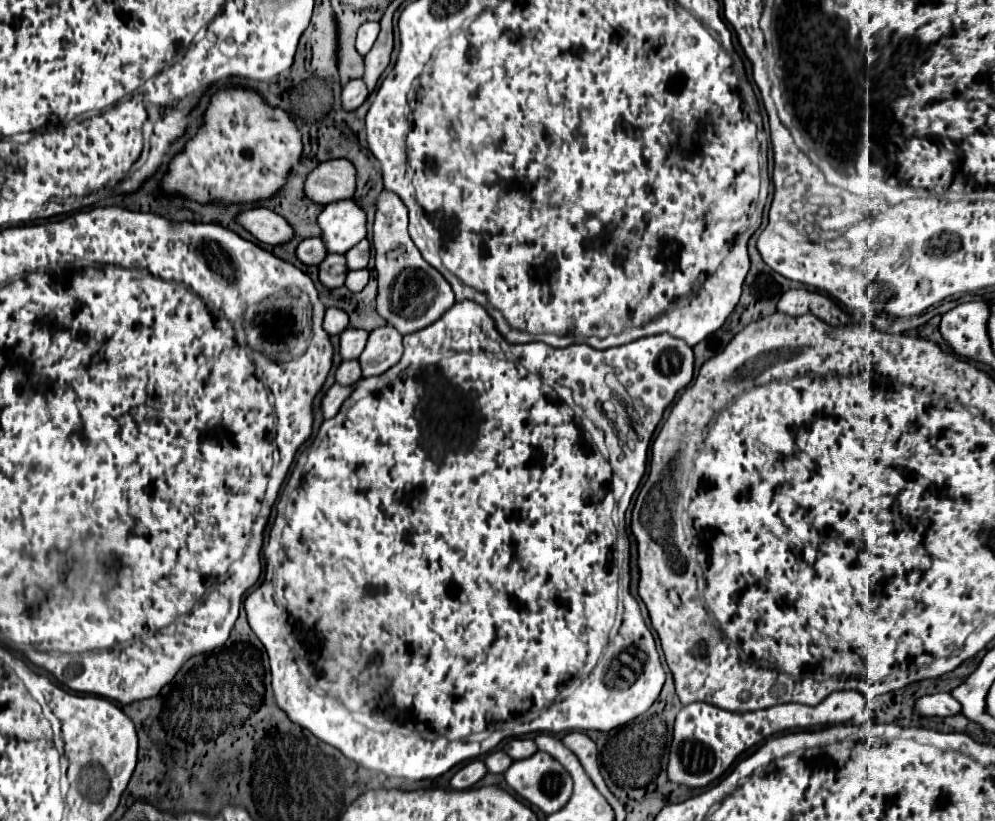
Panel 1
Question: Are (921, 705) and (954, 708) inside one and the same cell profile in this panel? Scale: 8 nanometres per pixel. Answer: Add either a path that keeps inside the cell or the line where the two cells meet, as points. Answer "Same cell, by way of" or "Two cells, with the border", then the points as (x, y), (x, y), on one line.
Same cell, by way of (944, 699)

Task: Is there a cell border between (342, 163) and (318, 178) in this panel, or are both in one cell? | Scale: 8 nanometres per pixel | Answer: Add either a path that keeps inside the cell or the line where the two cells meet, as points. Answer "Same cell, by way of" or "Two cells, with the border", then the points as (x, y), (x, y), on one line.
Same cell, by way of (331, 176)

